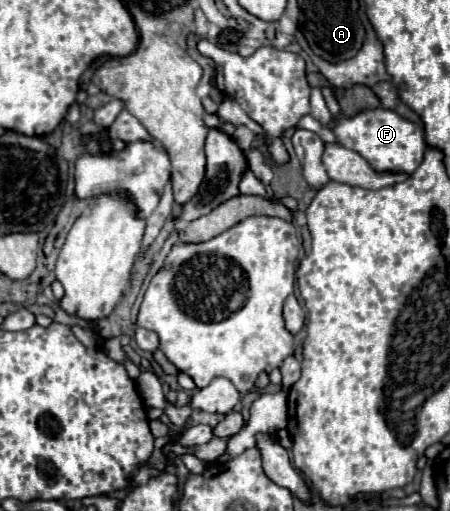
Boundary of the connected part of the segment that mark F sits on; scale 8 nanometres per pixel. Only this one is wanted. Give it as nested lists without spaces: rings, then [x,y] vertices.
[[[386,108],[366,110],[354,118],[340,118],[338,124],[334,126],[334,134],[338,138],[338,144],[364,156],[370,162],[370,166],[378,172],[388,170],[388,172],[412,174],[424,160],[426,140],[422,128]]]

